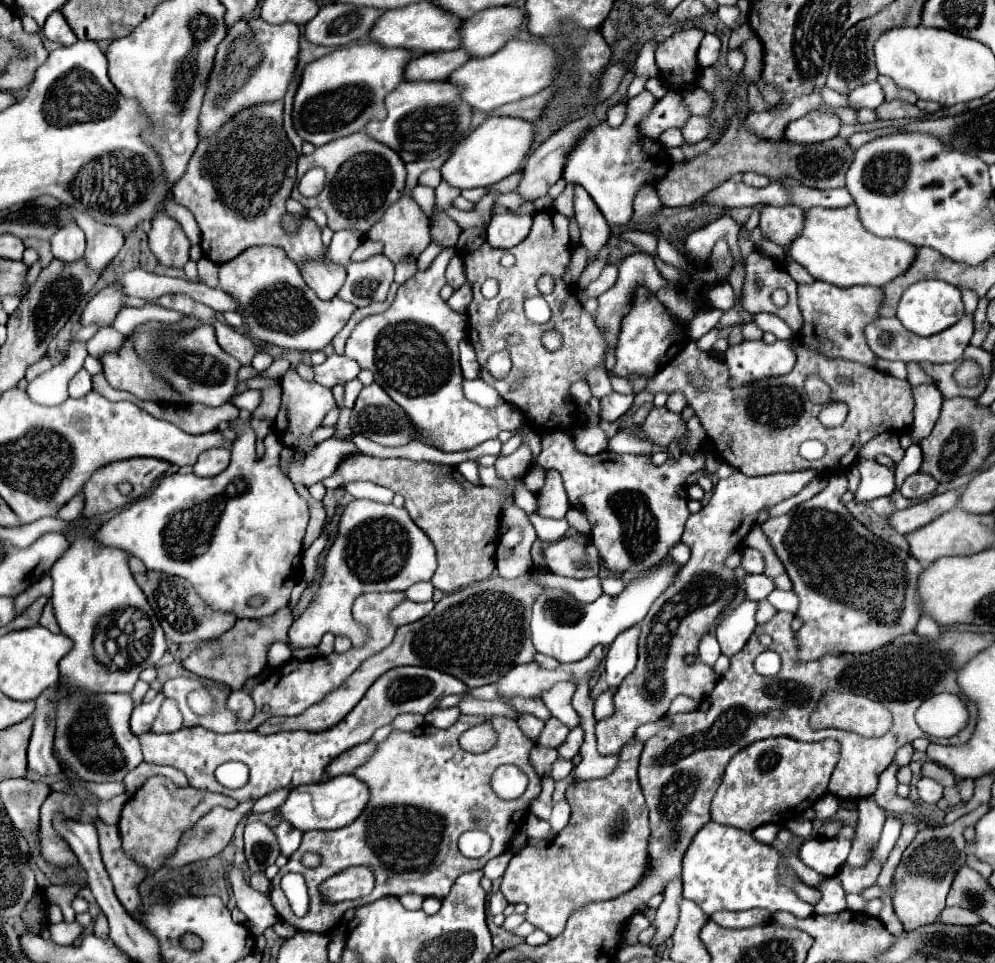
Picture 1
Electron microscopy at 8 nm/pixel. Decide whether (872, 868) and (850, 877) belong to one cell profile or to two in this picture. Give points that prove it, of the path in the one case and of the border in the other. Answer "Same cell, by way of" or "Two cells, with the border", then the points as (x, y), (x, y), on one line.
Same cell, by way of (861, 872)

